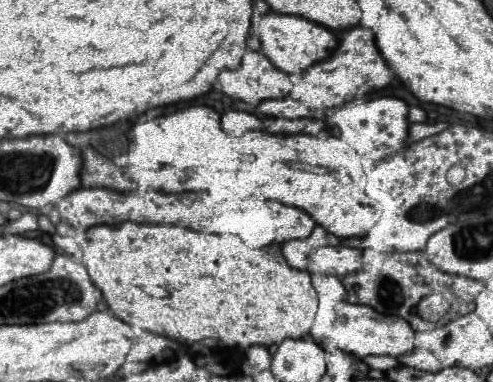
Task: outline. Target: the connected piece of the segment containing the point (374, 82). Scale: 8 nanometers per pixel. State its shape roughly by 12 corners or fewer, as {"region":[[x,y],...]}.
{"region":[[349,29],[293,89],[309,109],[387,87],[373,31]]}

